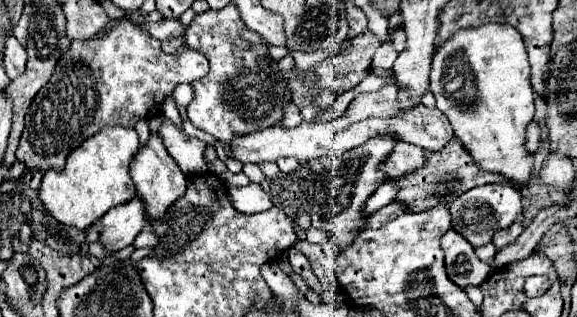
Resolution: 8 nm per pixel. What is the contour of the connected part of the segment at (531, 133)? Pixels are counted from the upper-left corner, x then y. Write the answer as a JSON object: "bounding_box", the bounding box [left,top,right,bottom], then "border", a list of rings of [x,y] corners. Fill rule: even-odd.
{"bounding_box":[526,121,540,153],"border":[[[532,121],[530,125],[528,125],[528,133],[526,133],[526,137],[528,137],[528,149],[530,149],[530,153],[536,153],[538,149],[540,149],[540,123],[538,121]]]}

